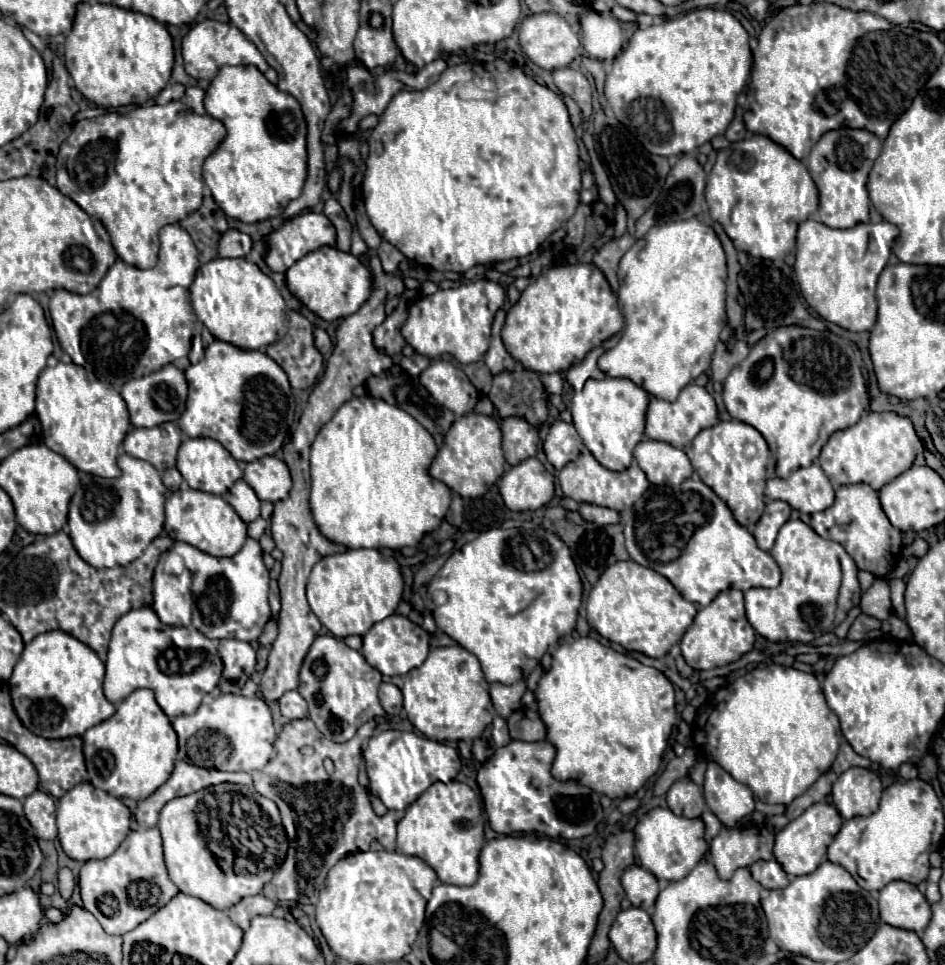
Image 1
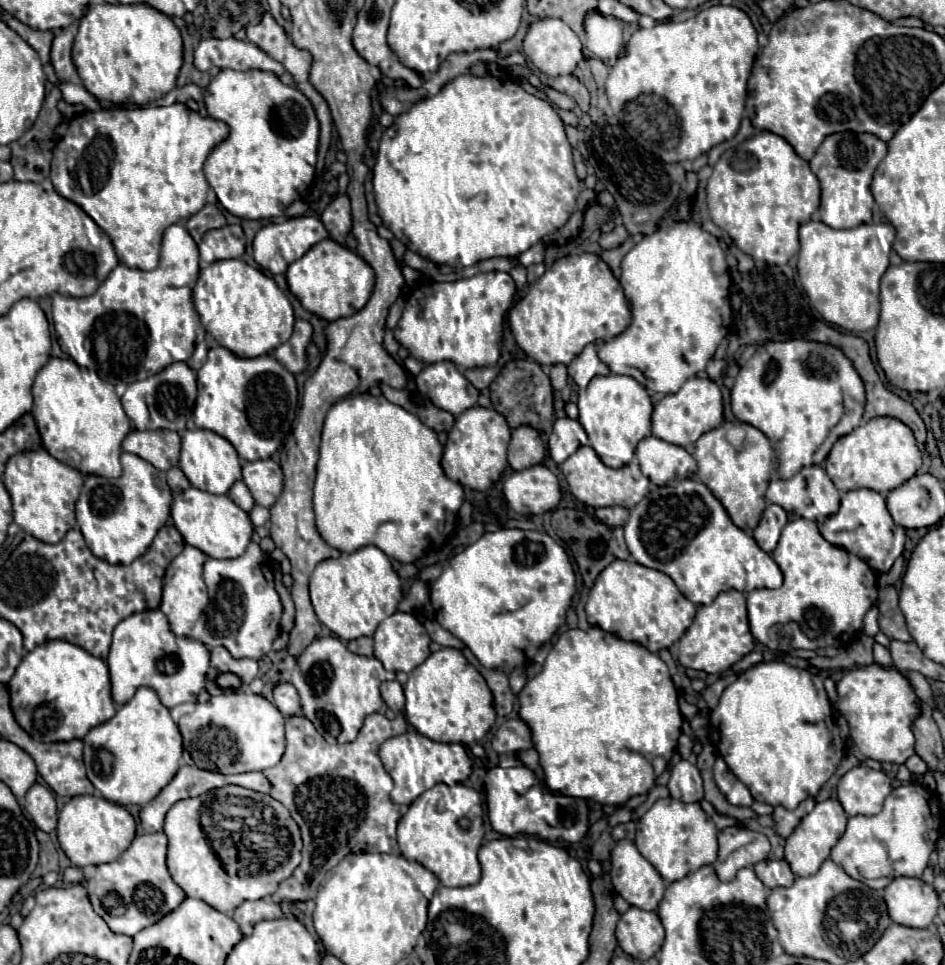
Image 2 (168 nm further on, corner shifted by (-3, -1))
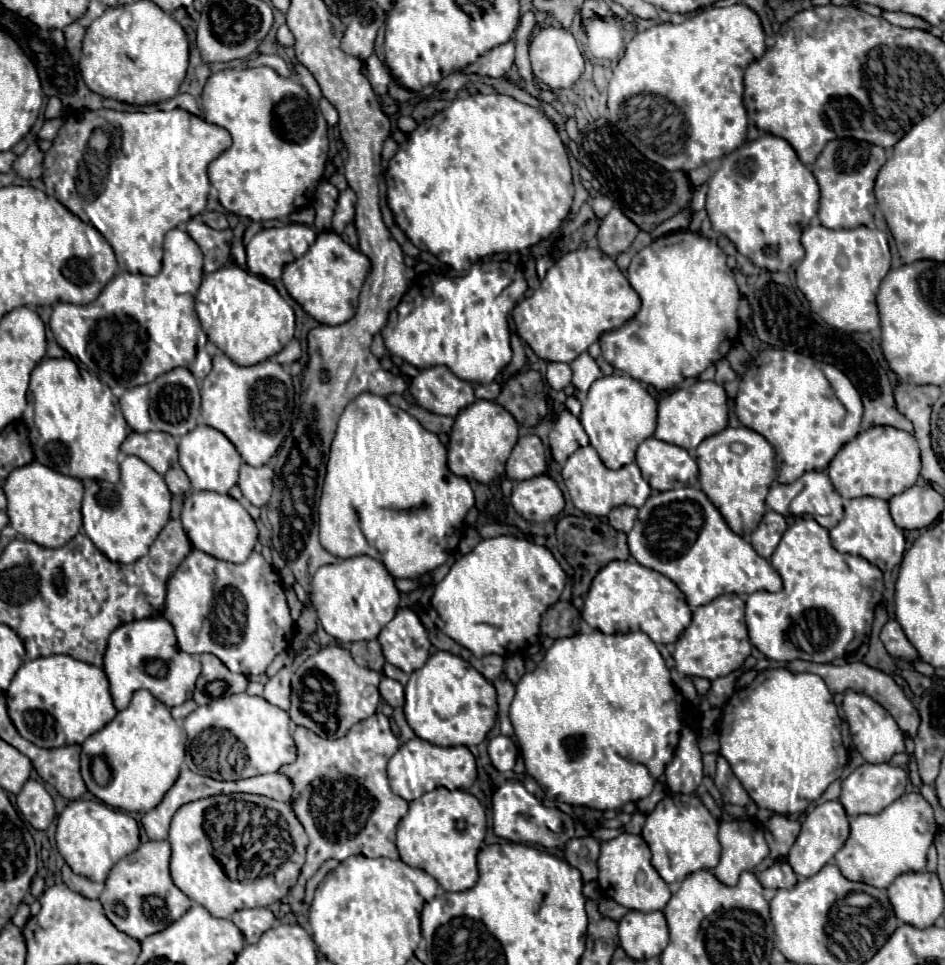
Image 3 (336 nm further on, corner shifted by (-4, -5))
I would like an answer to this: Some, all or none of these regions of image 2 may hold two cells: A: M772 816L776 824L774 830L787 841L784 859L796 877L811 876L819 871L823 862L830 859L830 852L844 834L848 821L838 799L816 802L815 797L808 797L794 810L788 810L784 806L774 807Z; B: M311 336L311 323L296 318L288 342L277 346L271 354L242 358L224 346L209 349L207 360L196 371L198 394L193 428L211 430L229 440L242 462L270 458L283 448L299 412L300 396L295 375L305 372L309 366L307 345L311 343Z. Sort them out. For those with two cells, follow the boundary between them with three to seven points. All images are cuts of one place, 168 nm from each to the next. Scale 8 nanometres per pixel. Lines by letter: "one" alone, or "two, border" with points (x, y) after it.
A: two, border (816, 802), (800, 820), (787, 838)
B: two, border (271, 353), (282, 364), (294, 375)

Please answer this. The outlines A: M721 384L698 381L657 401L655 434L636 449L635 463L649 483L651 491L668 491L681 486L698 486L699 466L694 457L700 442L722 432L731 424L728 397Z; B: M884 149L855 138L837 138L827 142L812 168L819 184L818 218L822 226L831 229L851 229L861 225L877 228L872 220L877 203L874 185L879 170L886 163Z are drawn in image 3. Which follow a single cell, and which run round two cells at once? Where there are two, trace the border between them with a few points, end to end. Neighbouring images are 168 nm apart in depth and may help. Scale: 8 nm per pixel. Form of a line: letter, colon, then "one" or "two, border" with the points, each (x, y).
A: two, border (653, 436), (679, 445), (693, 454)
B: one

